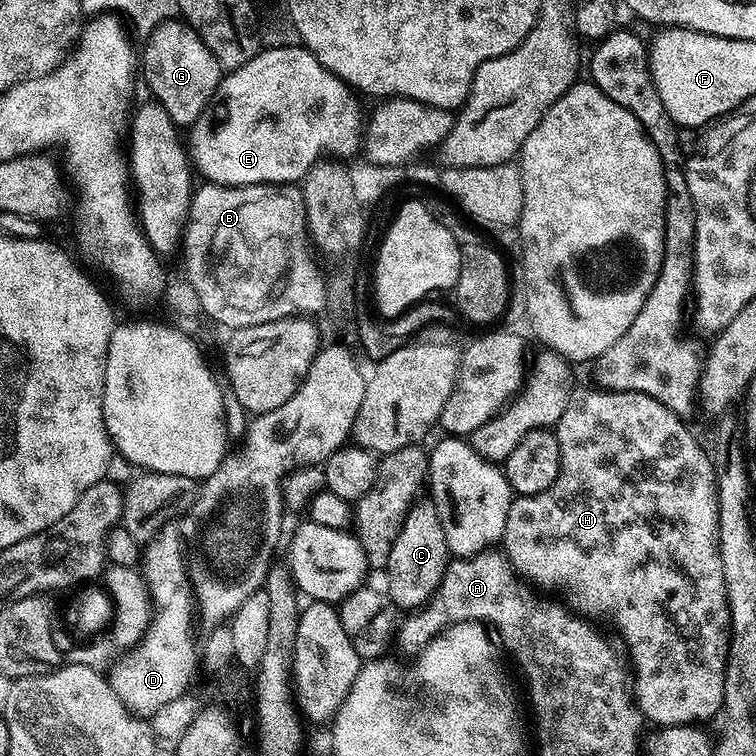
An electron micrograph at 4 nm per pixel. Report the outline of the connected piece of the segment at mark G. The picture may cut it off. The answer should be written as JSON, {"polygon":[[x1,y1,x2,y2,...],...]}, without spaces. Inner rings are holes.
{"polygon":[[183,18,164,20,156,29,147,33,145,40,148,41,144,44,144,52,142,48,142,76,143,79,144,76,148,79,148,88,152,91,149,93,160,104,166,106,166,112,170,114,170,118,176,125,191,126,195,124,198,117,205,115,206,109,211,105,212,97,215,96,220,85,222,69,218,58,214,58,214,54,206,46,206,42,202,42,200,35]]}

